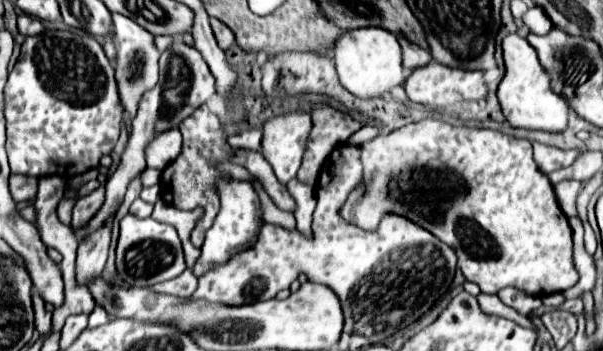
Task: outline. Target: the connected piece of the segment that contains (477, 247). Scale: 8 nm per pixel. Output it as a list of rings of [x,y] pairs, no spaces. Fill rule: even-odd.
[[[425,118],[407,124],[387,136],[377,136],[361,148],[365,180],[361,188],[347,198],[341,216],[361,228],[373,230],[383,214],[401,214],[421,228],[429,230],[457,254],[457,266],[469,282],[475,282],[483,294],[497,294],[501,288],[517,288],[531,296],[563,292],[579,282],[573,264],[571,228],[561,212],[549,178],[533,160],[531,142],[507,136],[489,128],[451,126],[441,120]]]

